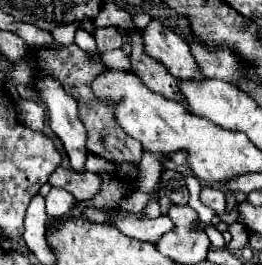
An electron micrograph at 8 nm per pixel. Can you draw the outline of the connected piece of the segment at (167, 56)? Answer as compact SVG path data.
M150 21L150 25L142 31L146 53L152 55L156 61L160 61L170 75L180 79L192 79L200 81L204 75L200 73L194 55L190 53L188 43L178 37L174 31L164 27L158 21Z

